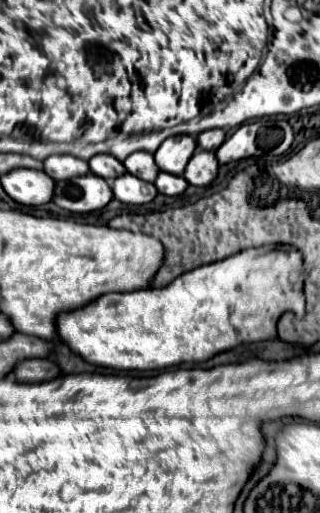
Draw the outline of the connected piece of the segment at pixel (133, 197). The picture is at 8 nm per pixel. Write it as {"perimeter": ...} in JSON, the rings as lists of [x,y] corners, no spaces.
{"perimeter":[[[125,173],[113,181],[113,195],[121,203],[127,205],[142,205],[155,199],[157,189],[153,183],[147,183],[131,173]]]}

